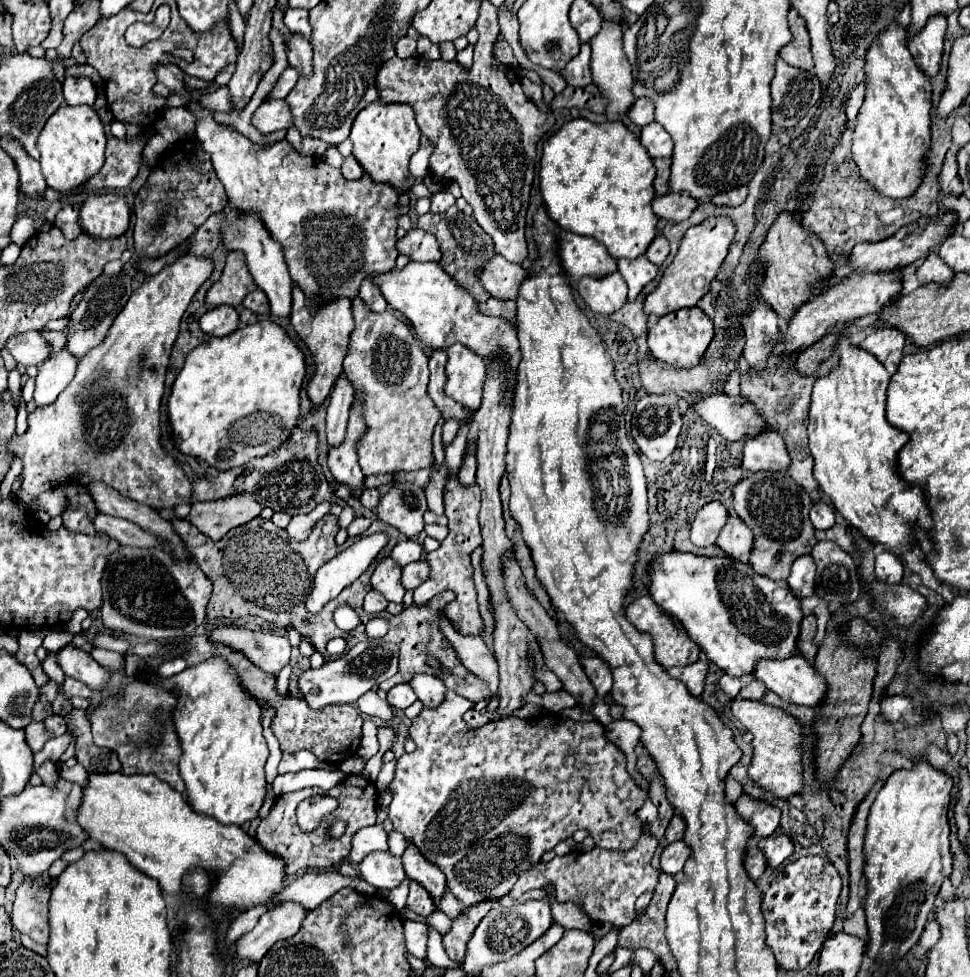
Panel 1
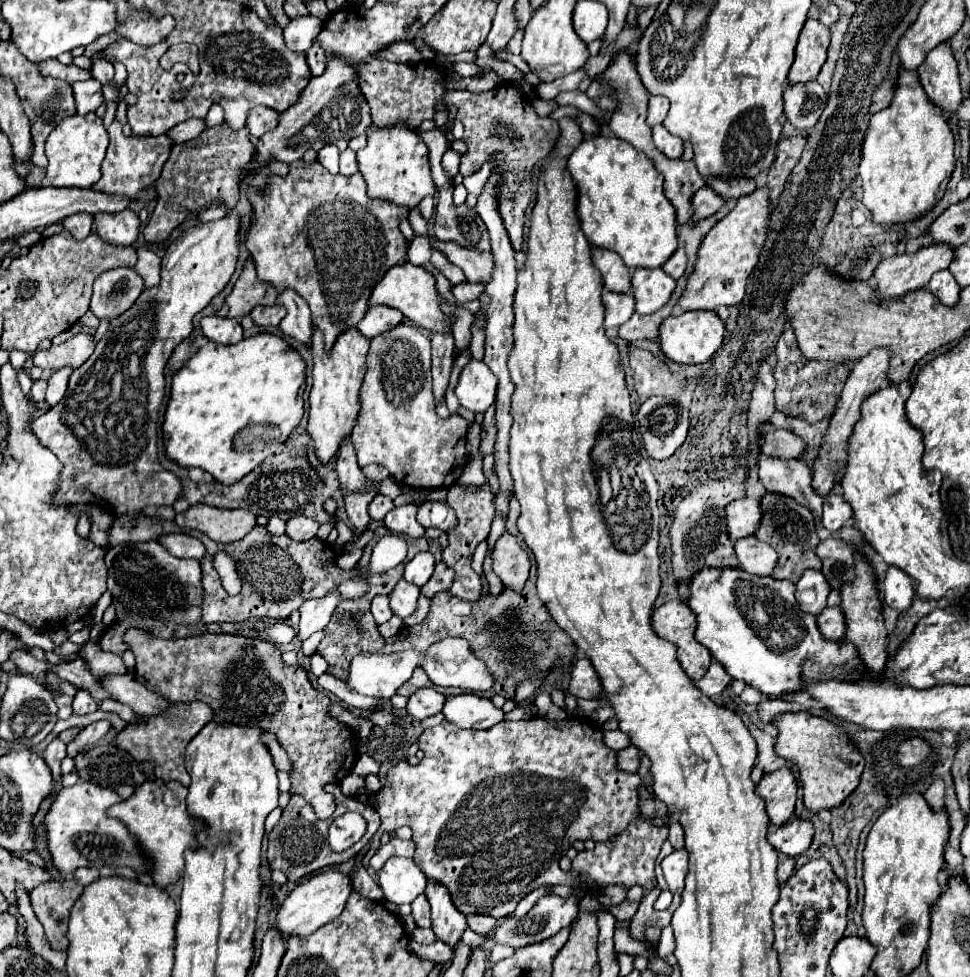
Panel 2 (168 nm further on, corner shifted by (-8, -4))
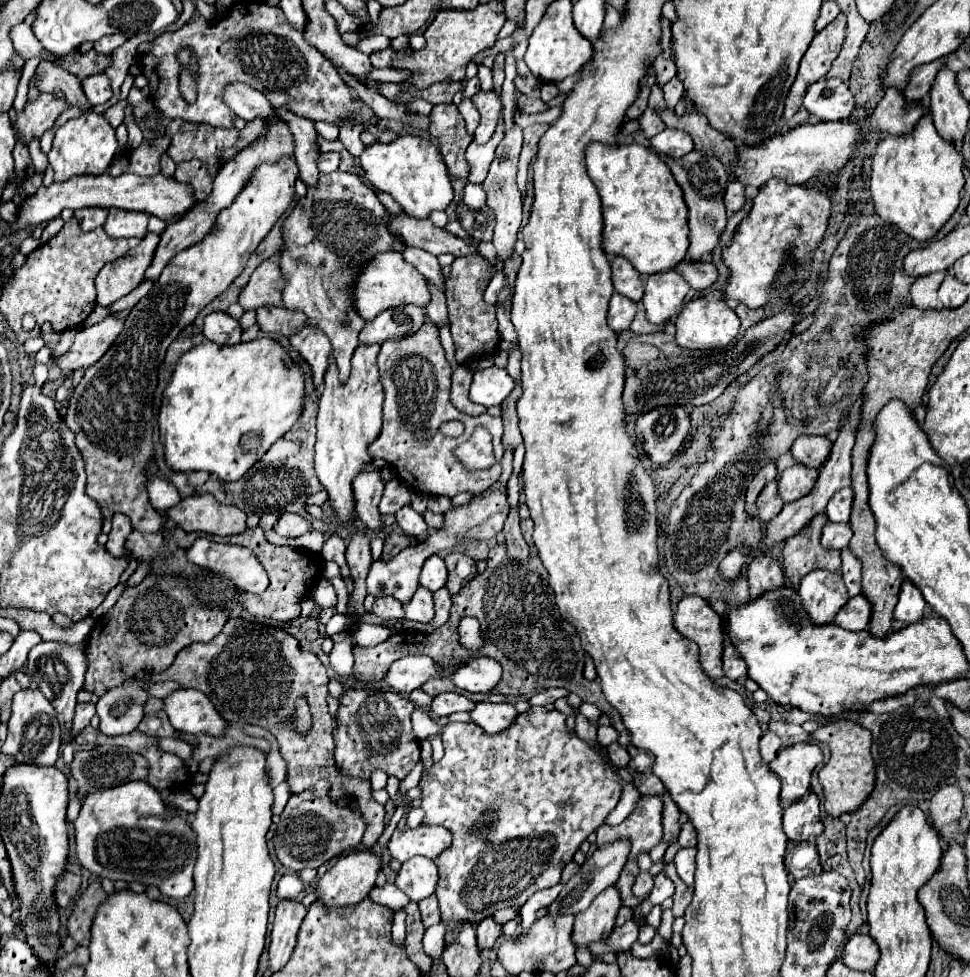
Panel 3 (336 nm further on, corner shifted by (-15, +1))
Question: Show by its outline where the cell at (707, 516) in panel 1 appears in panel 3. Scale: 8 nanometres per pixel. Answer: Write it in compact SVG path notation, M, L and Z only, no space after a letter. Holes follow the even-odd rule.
M776 481L768 483L768 485L764 487L764 491L762 491L762 493L758 495L758 499L756 499L758 519L760 519L762 523L768 523L770 519L774 519L774 517L780 513L782 505L784 505L784 501L780 499L780 495L778 495L778 491L776 491Z

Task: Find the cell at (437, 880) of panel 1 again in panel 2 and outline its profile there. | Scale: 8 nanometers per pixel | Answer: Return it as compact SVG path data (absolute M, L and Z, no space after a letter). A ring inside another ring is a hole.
M427 884L427 900L431 904L431 920L433 920L433 932L437 940L445 944L457 946L461 934L467 928L467 918L453 906L449 892L443 886Z

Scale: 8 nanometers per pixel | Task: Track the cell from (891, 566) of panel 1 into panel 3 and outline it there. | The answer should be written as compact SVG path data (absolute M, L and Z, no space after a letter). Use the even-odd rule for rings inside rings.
M904 579L900 593L898 593L898 605L894 609L894 617L906 623L916 623L922 617L922 609L924 609L926 601L922 597L922 593L908 581Z

